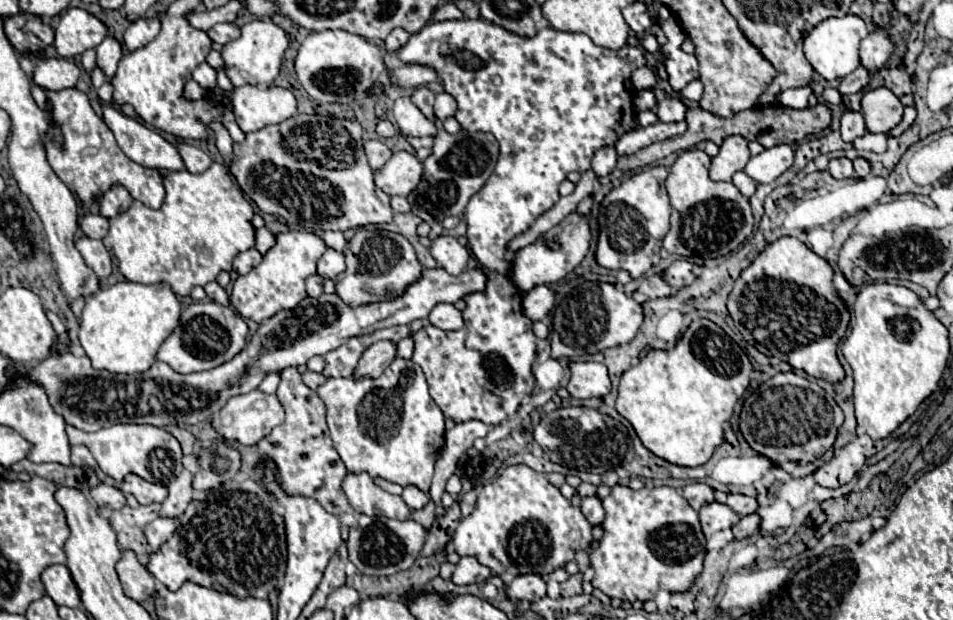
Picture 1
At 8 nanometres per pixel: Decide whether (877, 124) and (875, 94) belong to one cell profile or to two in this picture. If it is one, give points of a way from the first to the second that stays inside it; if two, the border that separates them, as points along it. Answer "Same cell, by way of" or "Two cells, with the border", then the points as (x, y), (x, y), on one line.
Same cell, by way of (876, 110)

